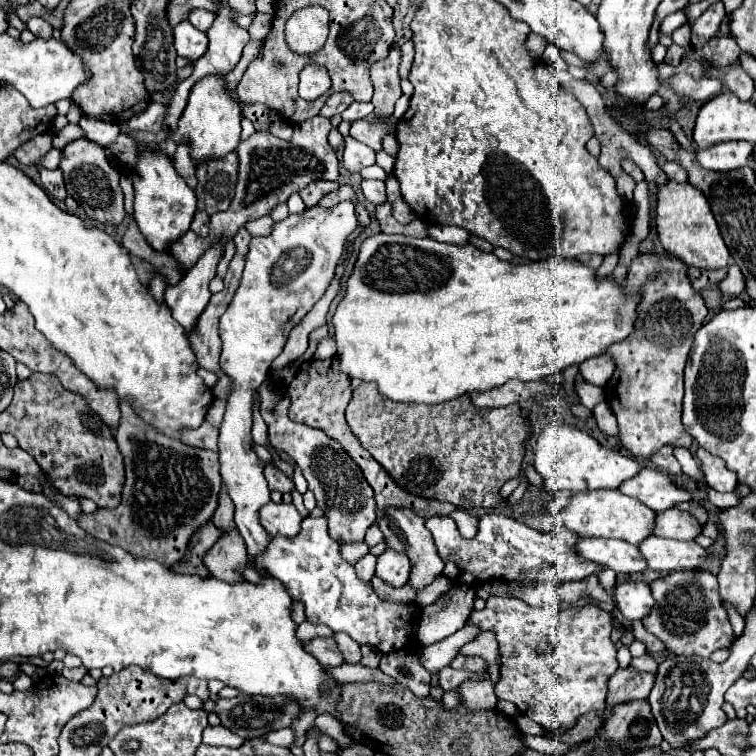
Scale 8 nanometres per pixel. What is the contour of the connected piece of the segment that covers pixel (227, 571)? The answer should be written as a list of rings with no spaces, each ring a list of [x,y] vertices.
[[[237,530],[225,532],[205,554],[205,568],[215,578],[237,582],[241,576],[241,568],[245,568],[245,542],[241,542],[241,534]]]

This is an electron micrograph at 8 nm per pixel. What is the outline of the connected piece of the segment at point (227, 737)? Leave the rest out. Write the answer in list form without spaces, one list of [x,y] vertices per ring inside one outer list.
[[[207,726],[203,734],[203,742],[213,744],[213,746],[229,746],[229,748],[243,746],[243,740],[237,734],[223,730],[223,726]]]

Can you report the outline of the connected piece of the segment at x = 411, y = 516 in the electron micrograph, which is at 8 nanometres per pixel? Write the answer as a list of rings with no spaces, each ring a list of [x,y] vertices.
[[[389,506],[389,508],[385,508],[385,516],[381,518],[379,528],[381,528],[383,534],[385,534],[387,548],[391,548],[391,550],[401,550],[401,552],[409,554],[409,558],[411,558],[411,562],[413,562],[413,570],[411,570],[411,576],[409,576],[409,584],[411,584],[415,590],[427,586],[435,576],[439,576],[439,574],[443,572],[445,564],[443,564],[443,560],[439,558],[437,548],[433,546],[431,532],[425,528],[425,520],[423,520],[415,510]]]

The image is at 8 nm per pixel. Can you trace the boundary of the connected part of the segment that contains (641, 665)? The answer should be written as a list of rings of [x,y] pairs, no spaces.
[[[649,654],[639,656],[639,658],[633,658],[631,666],[633,666],[633,668],[639,668],[639,670],[649,670],[649,672],[655,672],[655,670],[657,670],[657,662],[655,662],[655,658],[651,658]]]

